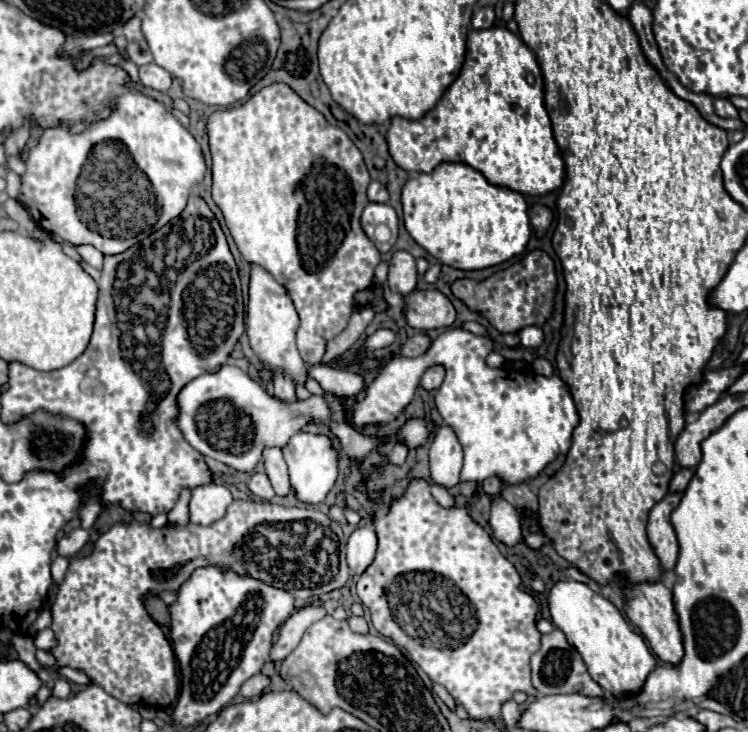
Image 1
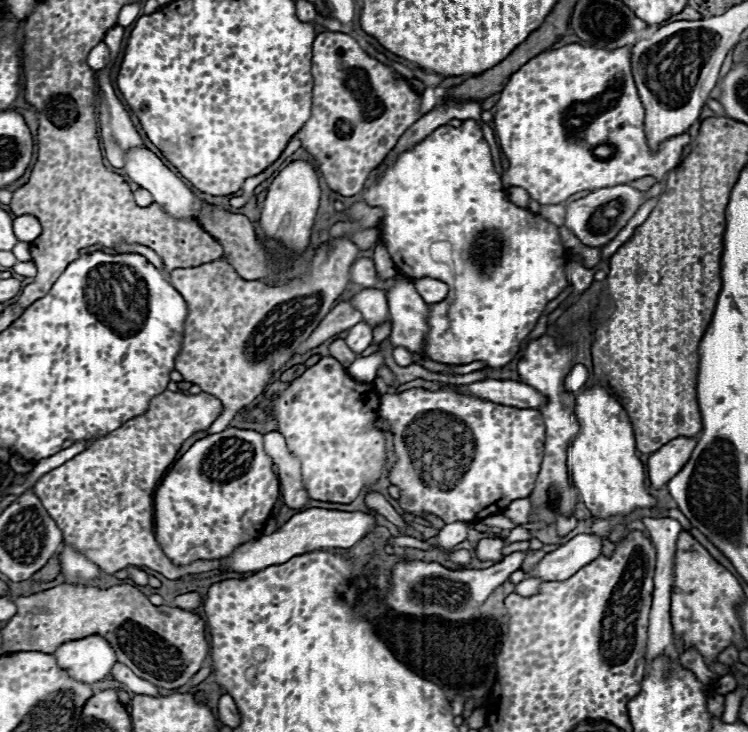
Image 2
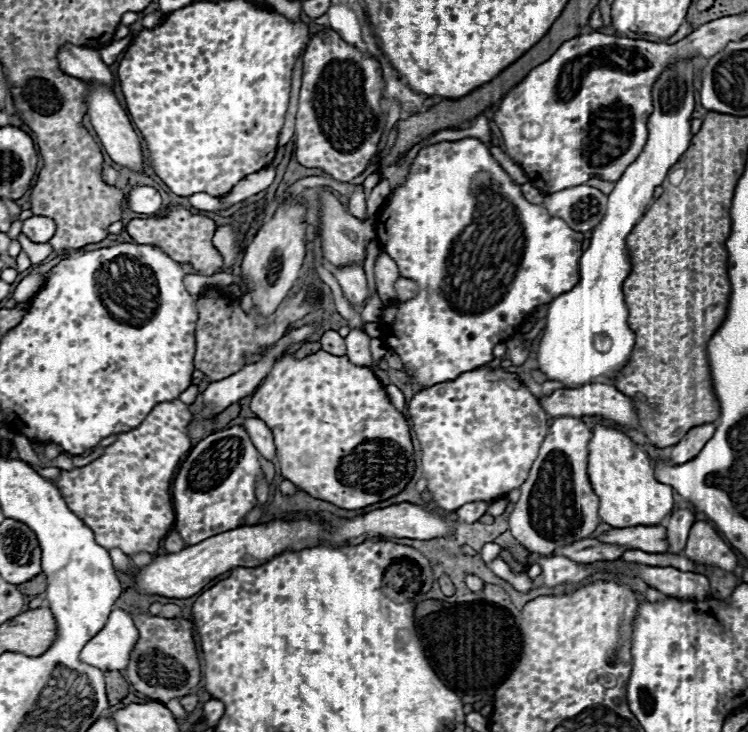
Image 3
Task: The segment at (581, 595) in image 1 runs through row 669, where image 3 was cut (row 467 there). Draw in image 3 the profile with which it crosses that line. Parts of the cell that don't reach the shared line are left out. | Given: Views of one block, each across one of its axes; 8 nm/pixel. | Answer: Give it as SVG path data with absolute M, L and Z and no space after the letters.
M602 424L594 426L588 442L588 476L596 496L600 498L598 516L614 528L660 524L674 506L672 488L654 478L648 454L638 450L638 446L616 428L606 428Z

